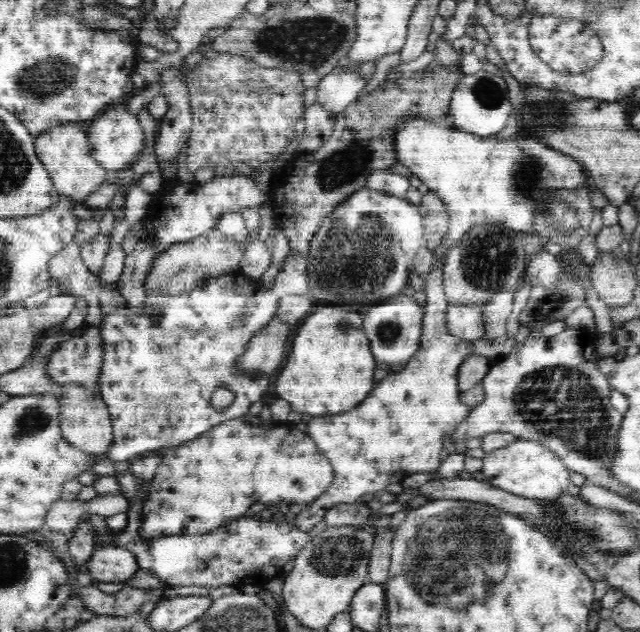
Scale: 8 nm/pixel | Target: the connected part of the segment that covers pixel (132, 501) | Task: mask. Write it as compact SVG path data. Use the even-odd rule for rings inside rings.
M130 470L116 475L120 492L129 501L130 509L126 512L127 524L120 531L111 530L112 542L126 548L138 557L138 566L161 579L168 587L204 586L239 586L257 590L270 580L283 574L283 566L295 559L298 552L311 540L329 527L360 526L367 522L371 510L361 500L355 503L343 503L331 507L324 519L308 531L297 528L294 523L287 523L281 517L263 521L259 516L248 514L238 517L209 533L172 533L171 536L143 535L145 515L142 512L143 496L147 490L143 480L133 476Z

